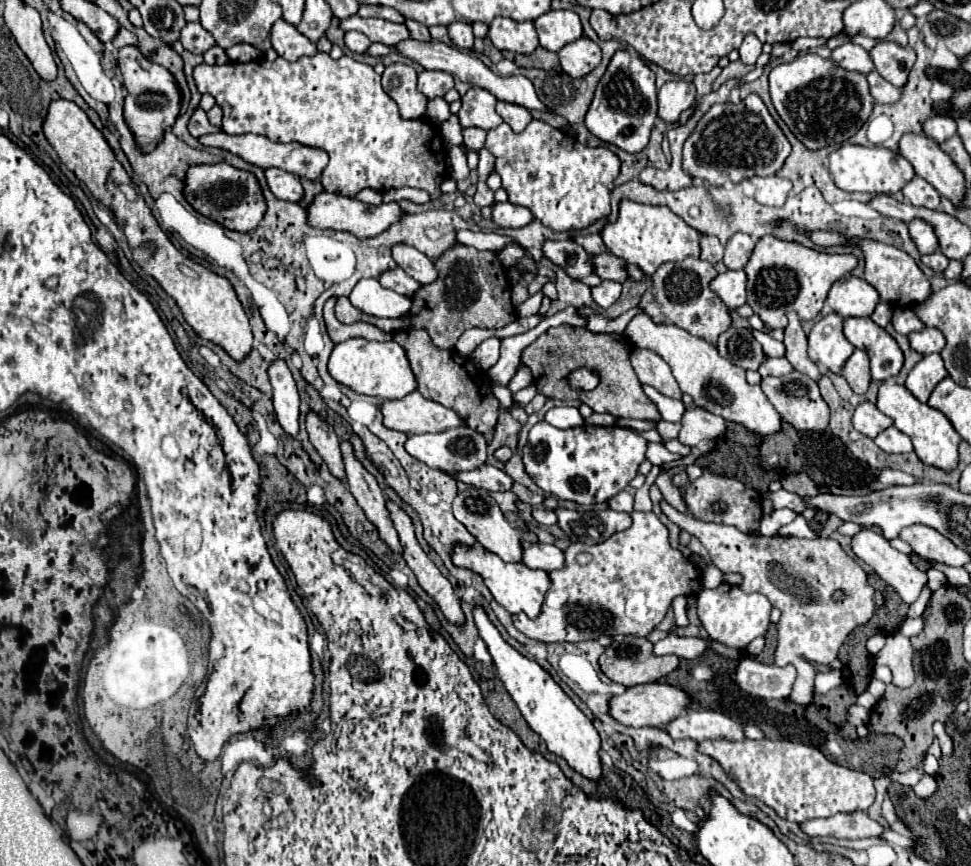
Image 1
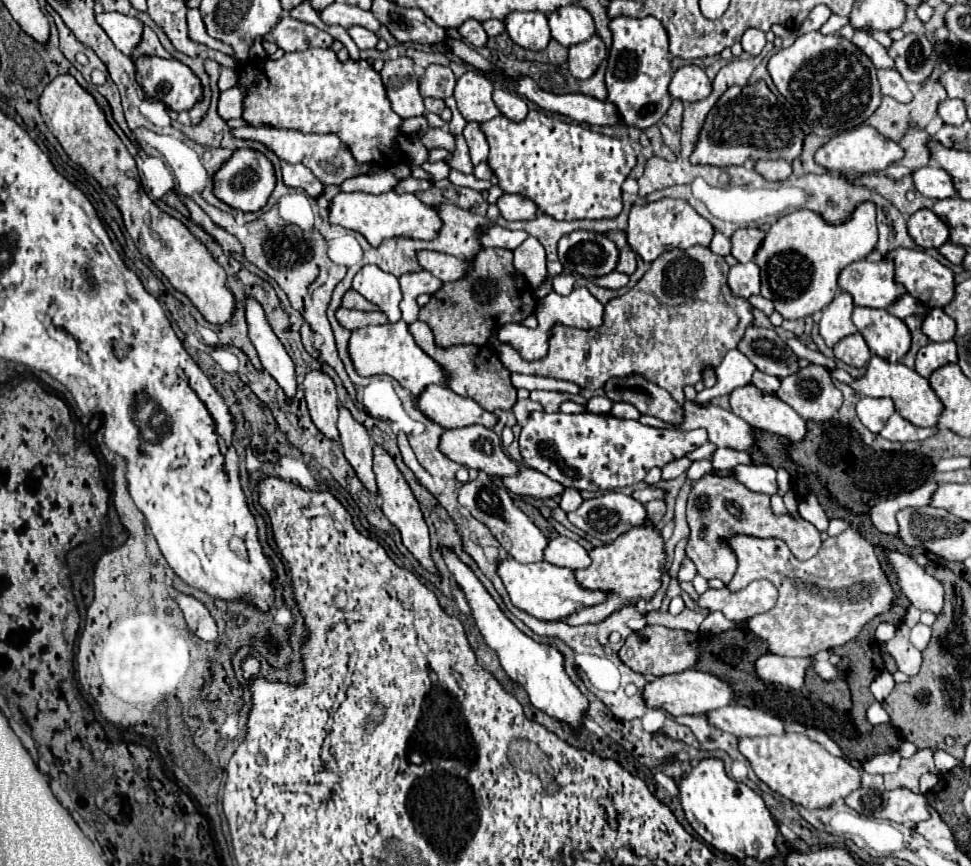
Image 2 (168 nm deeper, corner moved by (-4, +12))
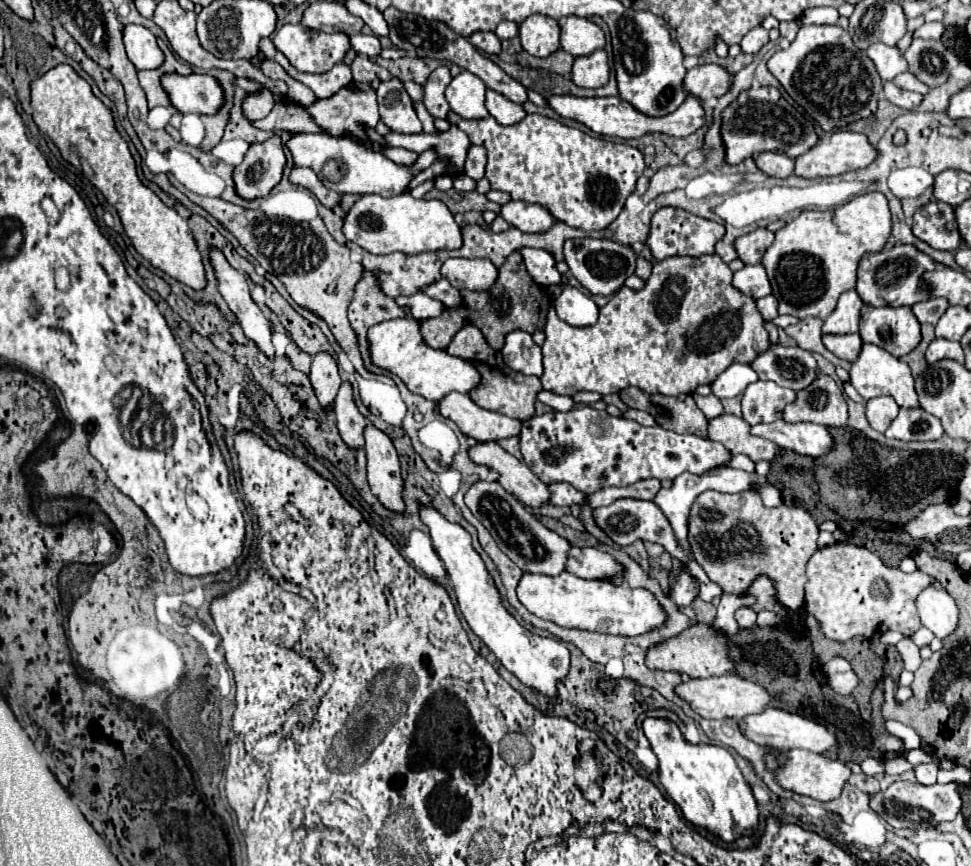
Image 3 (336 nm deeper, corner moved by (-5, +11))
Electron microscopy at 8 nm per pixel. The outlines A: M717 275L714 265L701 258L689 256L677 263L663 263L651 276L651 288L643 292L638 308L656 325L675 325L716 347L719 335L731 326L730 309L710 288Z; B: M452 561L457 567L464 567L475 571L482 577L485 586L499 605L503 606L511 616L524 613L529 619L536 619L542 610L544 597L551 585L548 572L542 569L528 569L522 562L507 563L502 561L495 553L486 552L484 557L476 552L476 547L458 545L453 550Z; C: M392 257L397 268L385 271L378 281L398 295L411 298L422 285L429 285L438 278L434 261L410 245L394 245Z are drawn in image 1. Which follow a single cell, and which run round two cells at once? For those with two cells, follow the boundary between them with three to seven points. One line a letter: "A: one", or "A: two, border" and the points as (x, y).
A: one
B: one
C: two, border (397, 266), (412, 276), (421, 286)

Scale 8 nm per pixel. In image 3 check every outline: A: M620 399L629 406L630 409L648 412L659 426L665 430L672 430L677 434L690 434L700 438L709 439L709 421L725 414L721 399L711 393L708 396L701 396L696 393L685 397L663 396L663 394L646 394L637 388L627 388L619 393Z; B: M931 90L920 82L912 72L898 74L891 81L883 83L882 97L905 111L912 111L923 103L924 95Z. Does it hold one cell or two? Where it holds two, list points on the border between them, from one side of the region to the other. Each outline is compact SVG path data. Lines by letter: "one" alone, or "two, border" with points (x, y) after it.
A: two, border (691, 394), (695, 404), (708, 421)
B: two, border (890, 81), (902, 89), (917, 91), (923, 95)

